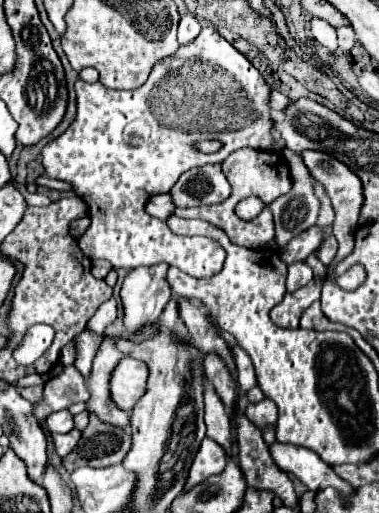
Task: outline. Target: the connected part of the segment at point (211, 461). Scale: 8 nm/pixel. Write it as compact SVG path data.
M204 437L194 461L188 471L188 479L186 479L186 485L184 485L184 491L192 489L195 485L208 479L210 475L218 475L224 471L226 467L226 451L212 439Z

